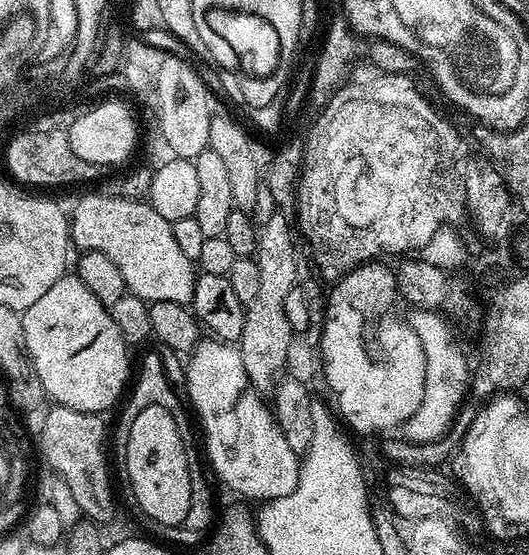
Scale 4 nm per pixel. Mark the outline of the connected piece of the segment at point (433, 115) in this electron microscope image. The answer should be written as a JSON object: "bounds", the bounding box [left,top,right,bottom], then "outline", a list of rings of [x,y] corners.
{"bounds":[296,65,464,280],"outline":[[[358,65],[353,68],[326,106],[317,112],[318,116],[315,117],[310,132],[304,135],[305,147],[296,188],[296,224],[301,238],[306,238],[306,243],[310,246],[308,251],[312,256],[313,266],[323,280],[337,280],[346,272],[359,267],[361,263],[378,261],[386,257],[382,255],[402,257],[407,253],[421,252],[438,230],[447,225],[457,225],[456,223],[464,219],[464,195],[456,186],[455,168],[454,171],[450,168],[450,162],[454,159],[454,150],[458,147],[458,135],[454,132],[453,125],[444,116],[438,115],[437,109],[434,108],[435,104],[425,98],[419,84],[414,84],[415,80],[411,76],[388,73],[373,65],[365,66]]]}

